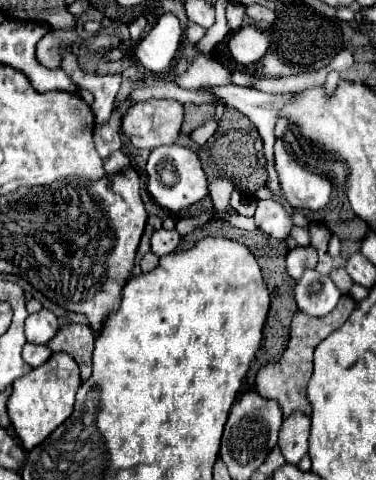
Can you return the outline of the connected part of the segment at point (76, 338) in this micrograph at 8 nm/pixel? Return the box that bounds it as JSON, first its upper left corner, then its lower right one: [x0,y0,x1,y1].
[47,325,95,381]

